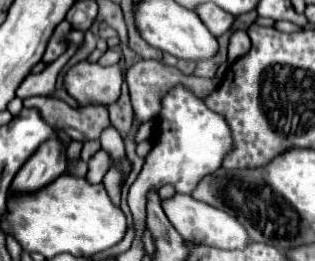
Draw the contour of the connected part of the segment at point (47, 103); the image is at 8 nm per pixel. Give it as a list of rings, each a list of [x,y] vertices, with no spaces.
[[[28,97],[24,99],[24,107],[38,107],[50,127],[60,127],[80,143],[100,139],[102,131],[110,127],[108,109],[102,109],[100,105],[70,107],[56,97]]]

